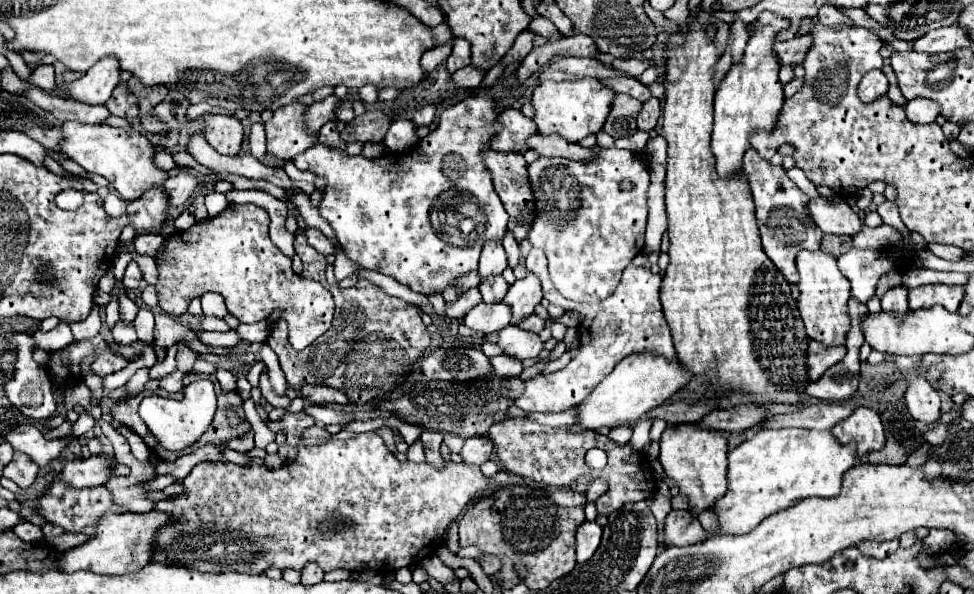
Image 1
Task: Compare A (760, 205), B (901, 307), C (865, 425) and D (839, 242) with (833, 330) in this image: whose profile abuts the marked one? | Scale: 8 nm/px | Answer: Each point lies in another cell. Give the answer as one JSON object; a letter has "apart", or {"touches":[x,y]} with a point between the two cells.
{"A":{"touches":[796,257]},"B":"apart","C":"apart","D":{"touches":[828,252]}}

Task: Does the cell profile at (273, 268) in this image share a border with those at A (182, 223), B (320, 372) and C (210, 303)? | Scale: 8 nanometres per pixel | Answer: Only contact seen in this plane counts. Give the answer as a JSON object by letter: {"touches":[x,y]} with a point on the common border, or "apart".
{"A":{"touches":[186,229]},"B":{"touches":[289,340]},"C":{"touches":[221,295]}}

